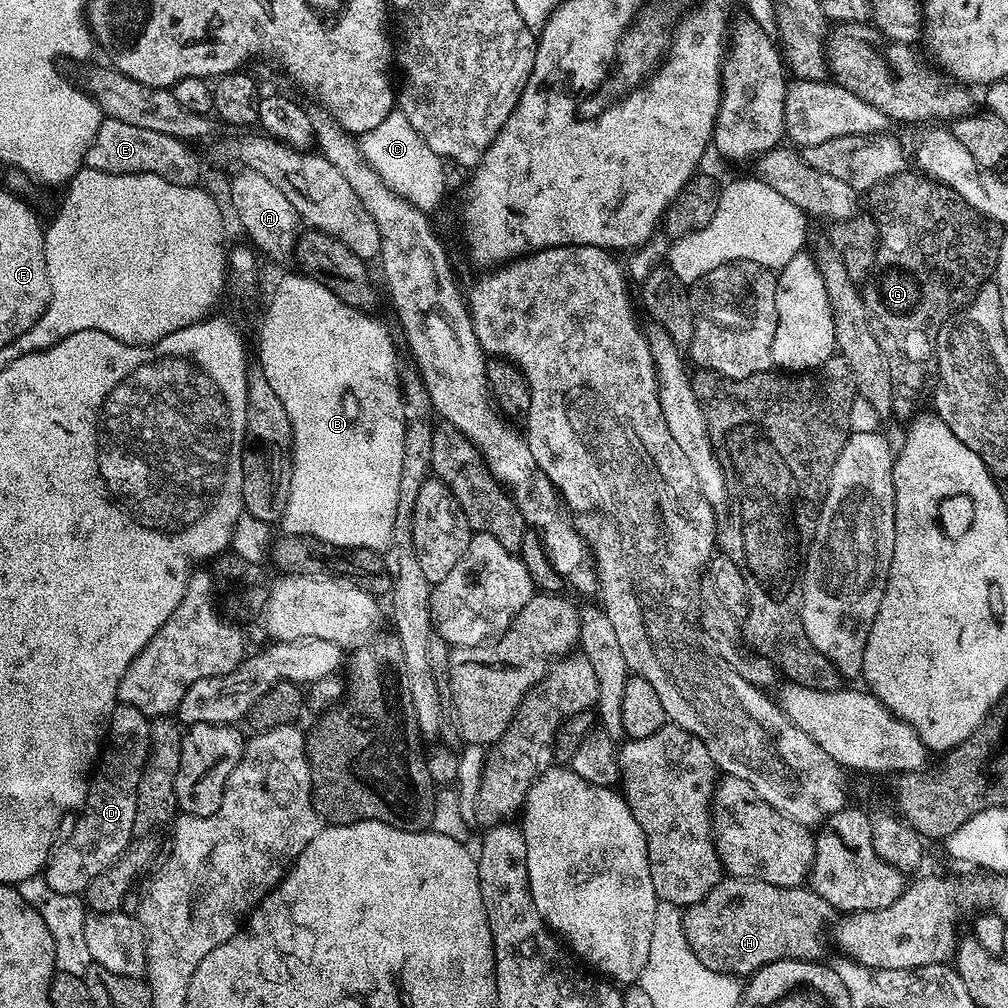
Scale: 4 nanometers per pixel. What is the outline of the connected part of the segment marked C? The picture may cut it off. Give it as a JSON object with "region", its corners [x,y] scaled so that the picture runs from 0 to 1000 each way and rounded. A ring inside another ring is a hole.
{"region":[[[390,110],[378,125],[356,134],[357,149],[381,183],[395,195],[407,200],[413,207],[428,211],[438,198],[442,187],[441,160],[431,153],[418,134],[407,125],[401,114]]]}

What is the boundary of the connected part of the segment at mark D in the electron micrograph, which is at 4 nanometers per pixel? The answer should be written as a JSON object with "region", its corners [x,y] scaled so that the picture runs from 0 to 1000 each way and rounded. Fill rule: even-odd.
{"region":[[[116,697],[105,719],[105,737],[87,775],[82,802],[74,811],[75,818],[63,834],[57,836],[42,862],[42,868],[53,883],[78,889],[117,850],[127,842],[137,820],[134,812],[135,785],[139,769],[146,758],[149,740],[149,712],[133,700]]]}

